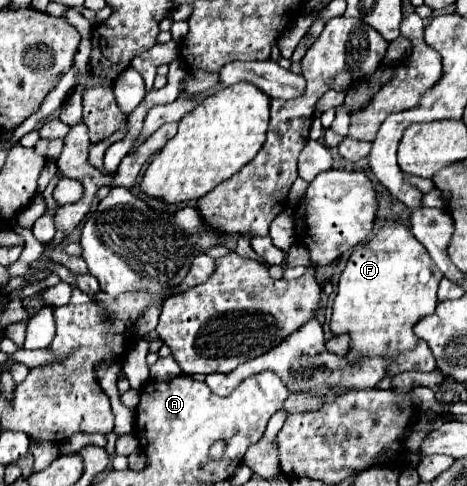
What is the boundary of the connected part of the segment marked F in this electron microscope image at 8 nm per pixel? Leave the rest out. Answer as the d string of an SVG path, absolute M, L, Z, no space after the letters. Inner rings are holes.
M386 221L376 237L366 241L358 251L352 251L338 281L330 319L334 335L350 333L350 361L356 363L360 357L374 355L394 357L388 377L402 371L434 371L436 363L432 351L426 341L414 335L412 327L418 319L434 313L442 277L410 227L398 221Z

